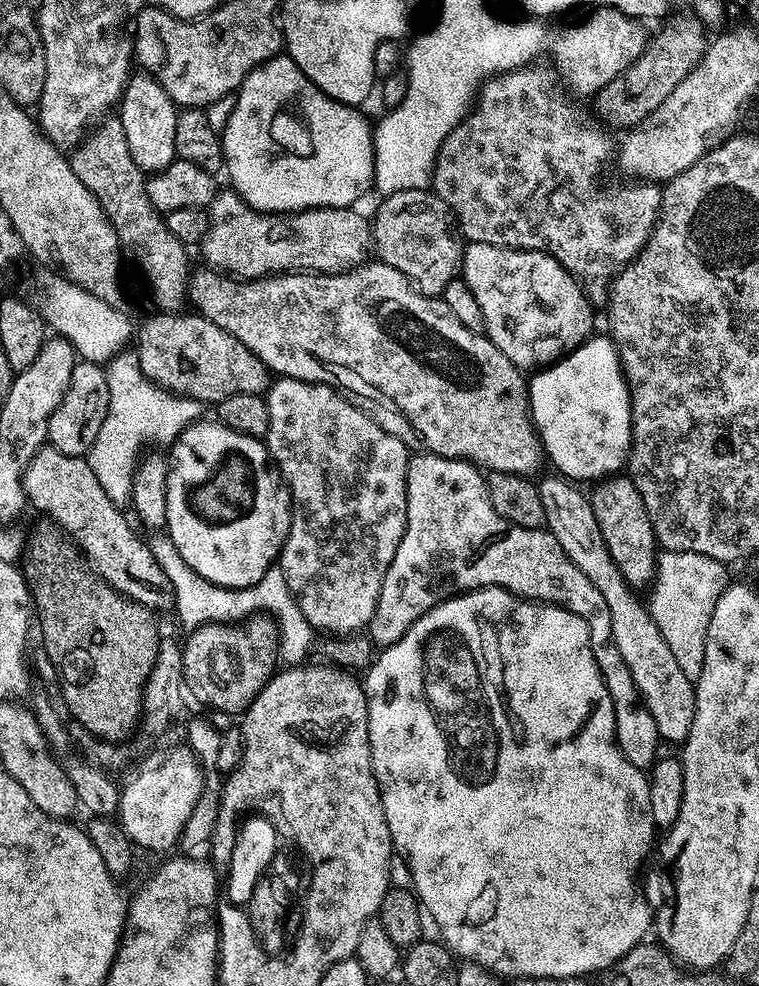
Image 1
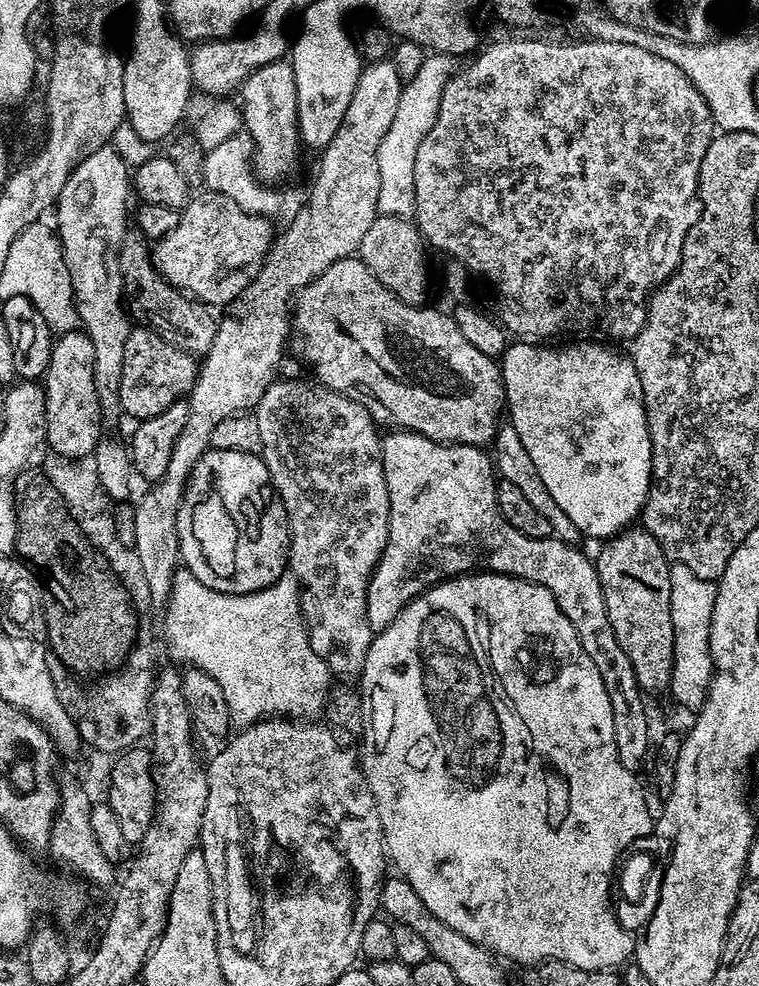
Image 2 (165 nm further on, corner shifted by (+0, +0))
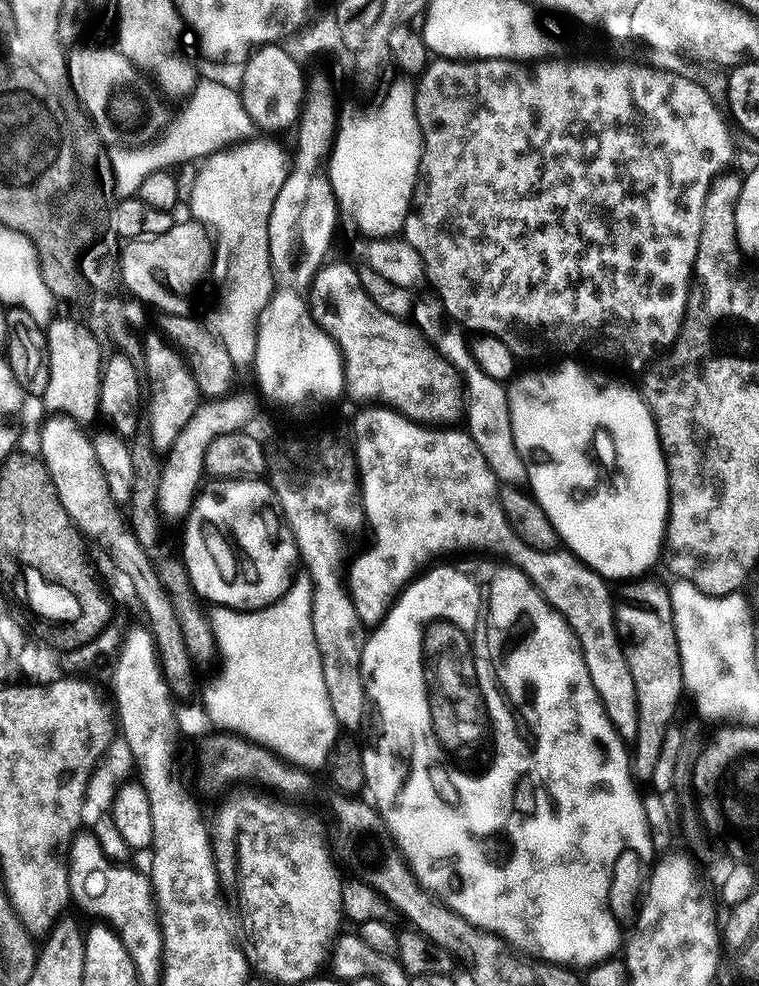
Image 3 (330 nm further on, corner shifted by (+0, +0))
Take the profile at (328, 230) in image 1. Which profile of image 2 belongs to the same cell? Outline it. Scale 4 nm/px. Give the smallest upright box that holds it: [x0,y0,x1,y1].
[154,191,274,306]

